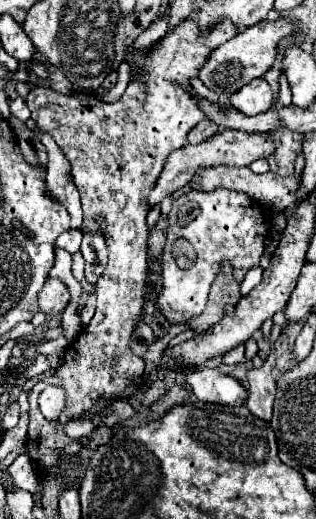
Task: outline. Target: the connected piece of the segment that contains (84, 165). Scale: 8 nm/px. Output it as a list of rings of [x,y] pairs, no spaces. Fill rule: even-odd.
[[[194,20],[182,22],[166,38],[158,40],[146,56],[134,56],[134,60],[144,66],[144,70],[140,70],[142,78],[130,80],[124,96],[114,104],[106,104],[96,96],[64,96],[50,88],[32,88],[26,96],[32,120],[38,126],[36,132],[50,134],[72,166],[70,174],[80,192],[84,226],[92,232],[102,232],[110,252],[106,270],[96,284],[96,314],[68,346],[54,376],[38,382],[28,394],[28,452],[40,468],[50,468],[58,460],[56,450],[70,442],[70,438],[62,432],[62,426],[75,416],[84,414],[84,410],[88,410],[102,394],[112,396],[124,392],[132,378],[144,374],[144,360],[128,348],[128,342],[134,332],[134,318],[142,316],[144,284],[148,274],[146,244],[150,232],[146,226],[146,196],[154,188],[154,180],[162,172],[166,156],[182,148],[188,132],[204,118],[190,94],[192,86],[188,78],[198,76],[198,70],[206,62],[208,54],[228,42],[236,32],[234,24],[224,20],[216,24],[206,38],[202,38]],[[96,218],[102,218],[104,228],[96,224]],[[48,384],[62,386],[66,390],[66,408],[54,424],[42,416],[36,402],[38,394]]]

